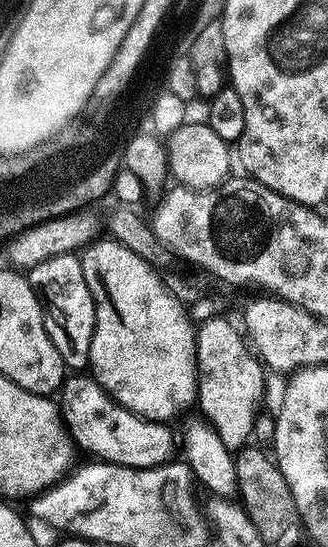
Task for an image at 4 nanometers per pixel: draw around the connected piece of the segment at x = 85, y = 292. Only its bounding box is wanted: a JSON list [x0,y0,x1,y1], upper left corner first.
[28,254,96,369]

